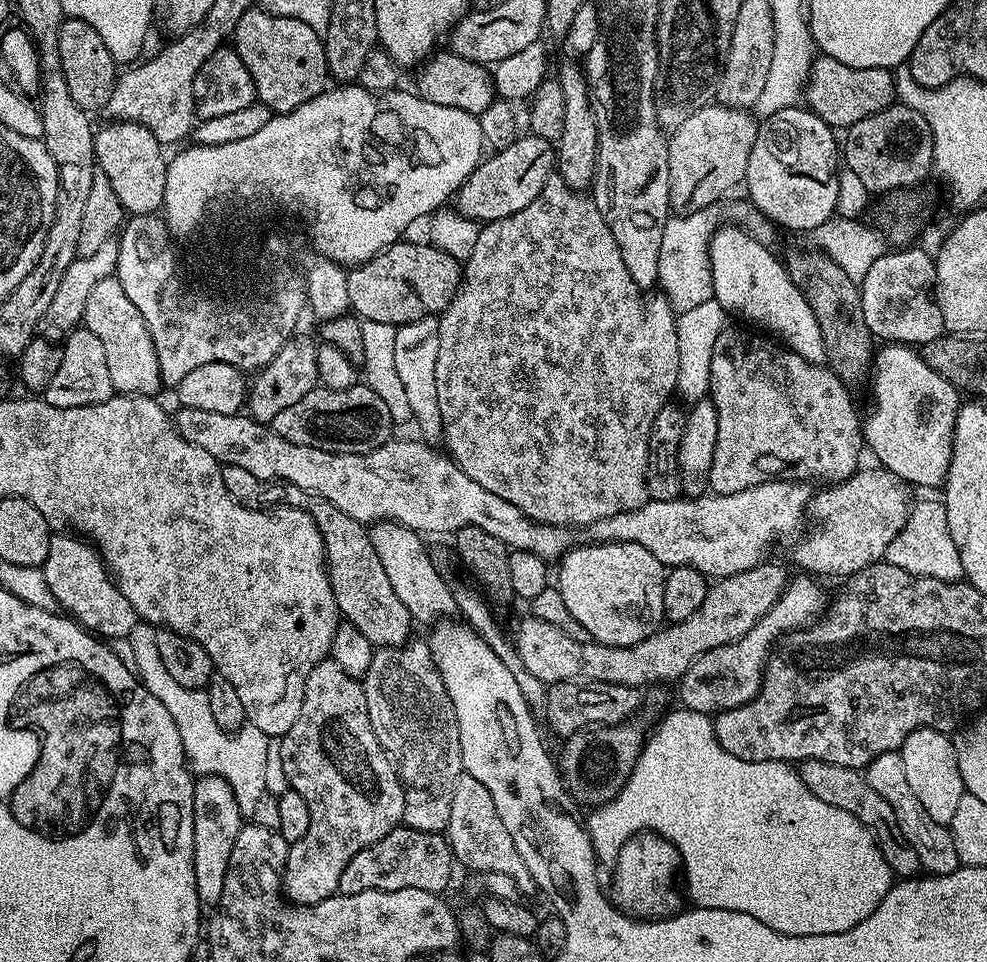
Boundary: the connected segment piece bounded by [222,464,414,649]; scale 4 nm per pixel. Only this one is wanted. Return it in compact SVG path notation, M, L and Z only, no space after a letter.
M223 465L222 482L226 482L230 498L238 501L243 508L271 508L274 504L272 496L281 496L285 505L308 512L322 534L330 586L341 617L347 623L358 626L358 631L370 638L373 649L397 648L399 644L408 643L414 629L412 615L406 606L402 606L398 594L394 594L394 586L390 586L390 578L386 578L386 570L382 570L382 562L378 562L378 554L374 554L365 525L350 518L350 514L342 514L342 510L338 510L334 502L326 502L326 498L312 496L298 486L279 480L260 480L242 470L242 466Z

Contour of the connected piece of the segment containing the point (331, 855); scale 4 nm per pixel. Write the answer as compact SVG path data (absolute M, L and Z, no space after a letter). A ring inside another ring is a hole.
M330 658L318 662L314 670L310 670L302 698L302 714L298 714L298 722L290 726L286 735L279 737L279 742L282 770L286 770L289 789L302 794L302 798L306 798L306 806L310 806L310 830L306 830L298 842L288 845L282 891L291 903L321 904L326 898L337 895L342 870L346 870L346 862L350 862L358 850L366 850L366 846L378 842L390 834L390 830L401 827L404 788L396 775L392 757L382 750L370 726L363 683L357 677L346 674L346 670Z

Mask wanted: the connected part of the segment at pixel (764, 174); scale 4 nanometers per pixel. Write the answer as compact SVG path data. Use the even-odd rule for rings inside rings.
M797 106L783 108L763 117L756 130L754 146L750 150L750 162L746 162L743 187L748 188L747 199L751 207L765 220L781 229L784 227L792 232L811 234L815 228L822 226L822 222L833 219L838 202L839 181L837 133L829 124L822 122L822 118L818 118L815 112L807 107Z

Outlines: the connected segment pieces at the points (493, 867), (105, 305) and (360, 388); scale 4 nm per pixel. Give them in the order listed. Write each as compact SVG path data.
M461 774L454 786L454 798L450 802L450 822L446 829L448 844L457 865L465 864L469 873L493 872L506 874L518 886L521 894L537 891L530 870L526 870L526 862L522 862L522 854L514 846L514 838L510 838L506 826L502 826L502 818L498 818L498 810L494 810L494 798L490 798L490 790L478 782L478 778Z
M115 275L102 278L102 282L98 282L94 290L90 290L82 324L90 330L90 334L98 334L99 340L102 341L113 393L125 396L157 395L156 391L162 388L162 381L158 354L154 350L146 318L142 318L142 314L138 314L138 306L134 306L134 302L126 298L126 290L122 290L122 282L117 280Z
M358 382L346 390L330 390L323 386L312 389L306 398L286 406L286 410L274 417L270 425L286 442L298 442L298 446L318 446L318 450L330 450L338 454L362 454L393 439L394 423L386 403L364 382Z

